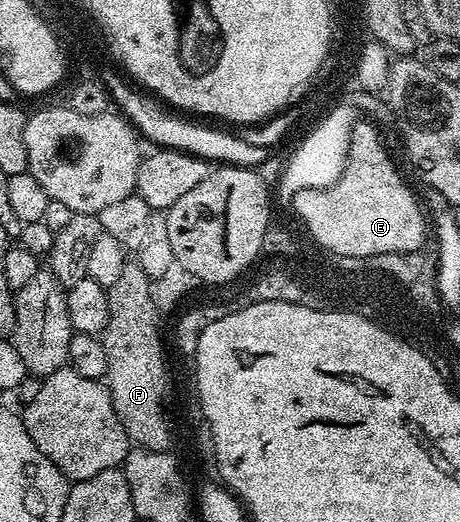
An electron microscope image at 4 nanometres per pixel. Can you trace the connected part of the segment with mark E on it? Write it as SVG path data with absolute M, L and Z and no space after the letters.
M357 120L350 135L348 162L344 164L342 176L326 189L303 189L290 198L294 213L304 214L313 233L325 245L342 253L412 249L426 235L426 225L420 222L425 210L400 178L379 131L371 120Z

